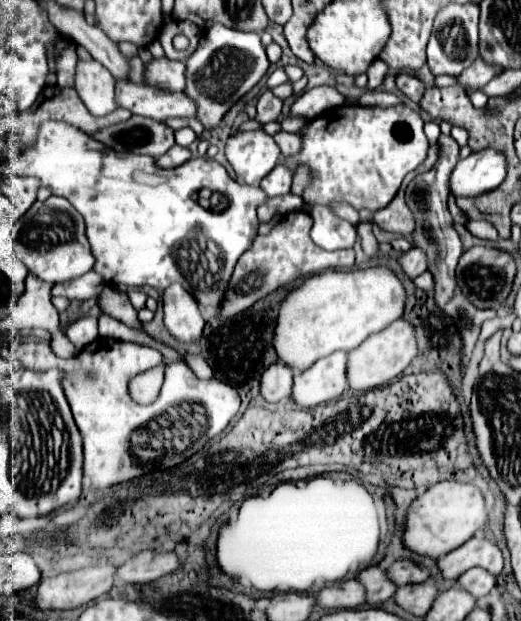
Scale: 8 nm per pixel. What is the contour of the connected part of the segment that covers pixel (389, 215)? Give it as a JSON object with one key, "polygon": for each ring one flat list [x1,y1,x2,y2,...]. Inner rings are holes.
{"polygon":[[429,149,427,159,421,163,421,167,417,167,415,171,407,174,401,184,399,193,395,195,395,199,385,209,375,211,375,215,373,215,373,223,375,225,379,225,383,231,397,233,397,235,409,235,409,233,413,233,415,221,413,221,413,215,409,213,409,209,405,205,405,191,411,180,418,174,427,172,433,167,435,159,437,159,437,151]]}

